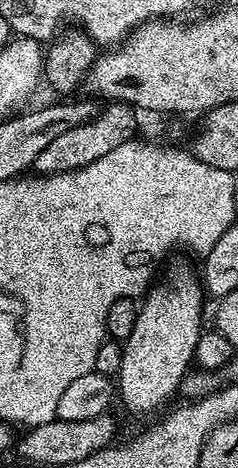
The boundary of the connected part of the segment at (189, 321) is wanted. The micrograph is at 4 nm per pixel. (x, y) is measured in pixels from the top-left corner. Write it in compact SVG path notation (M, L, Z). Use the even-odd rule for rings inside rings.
M172 266L165 272L164 279L162 278L163 274L159 279L160 286L159 282L153 285L139 303L140 311L134 324L134 332L130 332L123 343L122 368L118 375L118 402L134 414L152 414L159 406L169 405L167 402L171 400L172 393L175 395L179 391L180 381L193 365L202 333L200 321L204 318L203 298L206 298L206 291L197 271L192 271L188 266Z

